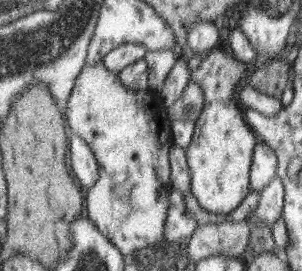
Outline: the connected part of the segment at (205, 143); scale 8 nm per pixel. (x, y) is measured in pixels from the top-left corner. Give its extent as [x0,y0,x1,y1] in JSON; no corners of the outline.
[186,46,259,216]

